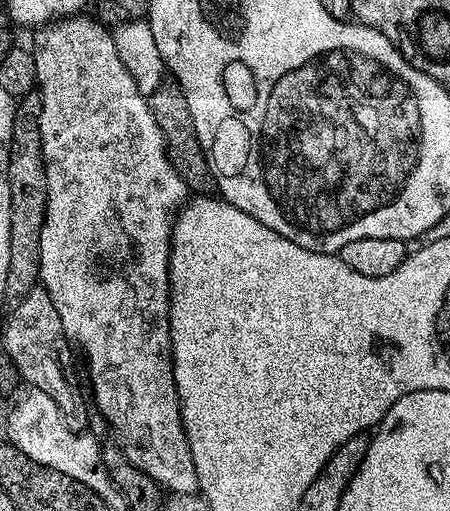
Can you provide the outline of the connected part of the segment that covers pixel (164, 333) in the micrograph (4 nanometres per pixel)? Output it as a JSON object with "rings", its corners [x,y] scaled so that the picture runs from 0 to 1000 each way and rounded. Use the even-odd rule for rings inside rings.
{"rings":[[[153,31],[153,33],[149,33],[149,35],[129,35],[129,37],[122,37],[122,39],[118,39],[118,41],[113,41],[113,43],[107,43],[107,45],[102,45],[102,47],[100,47],[100,51],[91,51],[91,53],[87,53],[87,57],[82,57],[82,59],[80,59],[80,61],[78,61],[78,65],[73,65],[73,67],[80,67],[80,68],[76,68],[76,70],[73,70],[73,74],[71,74],[71,84],[67,84],[67,96],[69,96],[69,102],[71,102],[71,108],[73,108],[73,110],[76,110],[76,125],[78,125],[78,127],[80,127],[80,168],[82,168],[82,170],[84,170],[84,182],[87,182],[87,188],[89,188],[89,194],[91,194],[91,196],[93,196],[93,219],[91,219],[91,221],[89,221],[89,272],[91,272],[91,274],[93,274],[93,297],[96,297],[96,299],[98,299],[98,335],[100,335],[100,337],[102,337],[102,384],[104,384],[104,386],[107,386],[107,389],[104,389],[104,391],[102,391],[102,415],[100,415],[100,434],[98,434],[98,436],[96,436],[96,438],[93,438],[93,454],[91,454],[91,470],[89,470],[89,472],[87,472],[87,474],[84,474],[84,485],[87,485],[87,487],[89,487],[89,532],[87,532],[87,550],[84,550],[84,552],[87,552],[87,558],[89,558],[89,560],[91,560],[91,562],[93,562],[93,564],[96,564],[96,566],[98,566],[98,568],[100,568],[100,569],[102,569],[102,571],[104,571],[104,575],[107,575],[107,577],[109,577],[109,579],[111,579],[111,587],[120,587],[120,603],[122,603],[122,605],[124,605],[124,609],[127,609],[127,611],[129,611],[129,618],[131,618],[131,620],[133,620],[133,624],[136,624],[136,626],[138,626],[138,642],[140,642],[140,644],[142,644],[142,658],[144,658],[144,661],[149,661],[149,663],[151,663],[151,667],[153,667],[153,671],[158,671],[158,675],[160,675],[160,677],[162,677],[162,679],[169,679],[169,681],[176,681],[176,677],[180,677],[180,681],[182,681],[182,683],[187,683],[187,708],[189,708],[189,712],[191,712],[191,714],[196,714],[196,748],[198,748],[198,751],[200,751],[200,753],[204,753],[204,779],[207,779],[207,781],[204,781],[204,779],[202,779],[202,785],[204,785],[204,787],[207,787],[207,789],[209,789],[209,795],[211,795],[211,787],[209,787],[209,785],[213,785],[213,795],[216,795],[216,798],[218,798],[218,800],[222,800],[222,804],[218,804],[218,810],[220,810],[220,816],[222,816],[222,818],[224,818],[224,820],[229,820],[229,824],[231,824],[231,826],[233,826],[233,828],[238,828],[238,832],[240,832],[240,834],[242,834],[242,836],[244,836],[244,841],[247,841],[247,847],[249,847],[249,849],[251,849],[251,851],[253,851],[253,857],[256,857],[256,863],[258,863],[258,865],[262,865],[262,867],[264,867],[264,871],[267,871],[267,877],[269,877],[269,881],[271,881],[271,885],[273,885],[273,886],[276,886],[276,888],[278,888],[278,892],[280,892],[280,898],[282,898],[282,900],[284,900],[284,902],[287,902],[287,904],[289,904],[289,908],[293,908],[293,910],[296,910],[296,912],[298,912],[298,916],[307,916],[307,918],[313,918],[313,920],[316,920],[316,924],[320,924],[320,926],[322,926],[322,928],[324,928],[324,932],[327,932],[327,933],[329,933],[329,935],[338,935],[338,937],[342,937],[342,941],[347,941],[347,943],[349,943],[349,945],[351,945],[351,949],[356,949],[356,953],[360,953],[360,955],[362,955],[362,957],[364,957],[364,959],[367,959],[367,961],[373,961],[373,963],[380,963],[380,965],[382,965],[382,967],[384,967],[384,969],[396,969],[396,967],[431,967],[431,965],[438,965],[438,961],[442,961],[442,957],[444,957],[444,941],[442,941],[442,939],[440,939],[440,924],[438,924],[438,922],[436,922],[436,918],[433,918],[433,916],[431,916],[431,892],[422,892],[422,869],[420,869],[420,867],[418,867],[418,863],[416,863],[416,861],[413,861],[413,845],[411,845],[411,843],[409,843],[409,832],[407,832],[407,830],[404,830],[404,814],[402,814],[402,812],[400,812],[400,785],[398,785],[398,783],[396,783],[396,759],[393,759],[393,757],[391,757],[391,753],[389,753],[389,751],[387,751],[387,712],[384,712],[384,710],[382,710],[382,659],[380,659],[380,658],[378,658],[378,540],[376,540],[376,538],[373,538],[373,534],[376,534],[376,532],[378,532],[378,485],[380,485],[380,483],[382,483],[382,442],[384,442],[384,440],[387,440],[387,436],[389,436],[389,434],[391,434],[391,421],[393,421],[393,417],[396,417],[396,413],[398,413],[398,409],[400,409],[400,405],[402,405],[402,403],[407,403],[407,401],[409,401],[409,397],[411,397],[411,393],[413,393],[413,389],[416,389],[416,387],[418,387],[418,386],[420,386],[420,380],[422,380],[422,374],[420,374],[420,370],[418,370],[418,362],[413,362],[413,358],[411,358],[411,356],[409,356],[409,354],[407,354],[407,352],[404,352],[404,344],[396,344],[396,337],[393,337],[393,335],[391,335],[391,331],[389,331],[389,329],[387,329],[387,327],[382,327],[382,315],[380,315],[380,313],[376,313],[376,311],[373,311],[373,288],[371,288],[371,286],[367,286],[367,284],[364,284],[364,268],[362,268],[362,266],[360,266],[360,258],[358,258],[358,256],[356,256],[356,252],[353,252],[353,250],[351,250],[351,243],[349,243],[349,241],[347,241],[347,237],[344,237],[344,235],[342,235],[342,227],[340,227],[340,225],[338,225],[338,211],[336,211],[336,205],[333,205],[333,200],[331,200],[331,194],[329,194],[329,192],[327,192],[327,190],[320,190],[320,188],[318,188],[318,186],[313,186],[313,184],[311,184],[311,180],[309,180],[309,176],[307,176],[307,168],[304,168],[304,166],[302,166],[302,164],[300,164],[300,160],[298,160],[298,153],[296,153],[296,151],[293,151],[293,149],[289,149],[289,141],[284,141],[284,139],[282,139],[282,137],[280,137],[280,127],[276,127],[276,125],[271,125],[271,115],[269,115],[269,112],[267,112],[267,110],[262,110],[262,100],[260,100],[260,96],[258,96],[258,92],[256,92],[256,78],[253,78],[253,74],[251,74],[251,61],[249,61],[249,59],[247,59],[247,57],[242,57],[242,53],[238,53],[238,51],[233,51],[233,49],[231,49],[231,45],[229,45],[229,43],[218,43],[218,41],[213,41],[213,37],[211,37],[211,33],[204,33],[204,31],[196,31],[196,35],[178,35],[178,33],[187,33],[187,31]]]}

